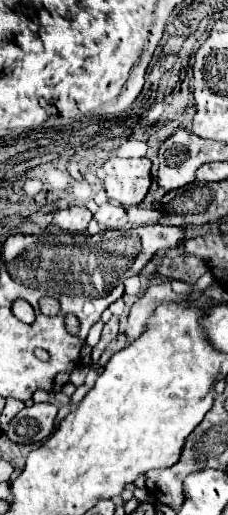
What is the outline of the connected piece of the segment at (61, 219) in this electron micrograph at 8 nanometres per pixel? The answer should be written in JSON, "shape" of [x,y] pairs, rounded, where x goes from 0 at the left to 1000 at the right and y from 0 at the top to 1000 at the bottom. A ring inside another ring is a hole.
{"shape":[[[294,402],[276,410],[241,414],[232,433],[276,445],[276,449],[320,449],[320,452],[355,452],[382,445],[390,429],[399,429],[399,410],[382,402]]]}

